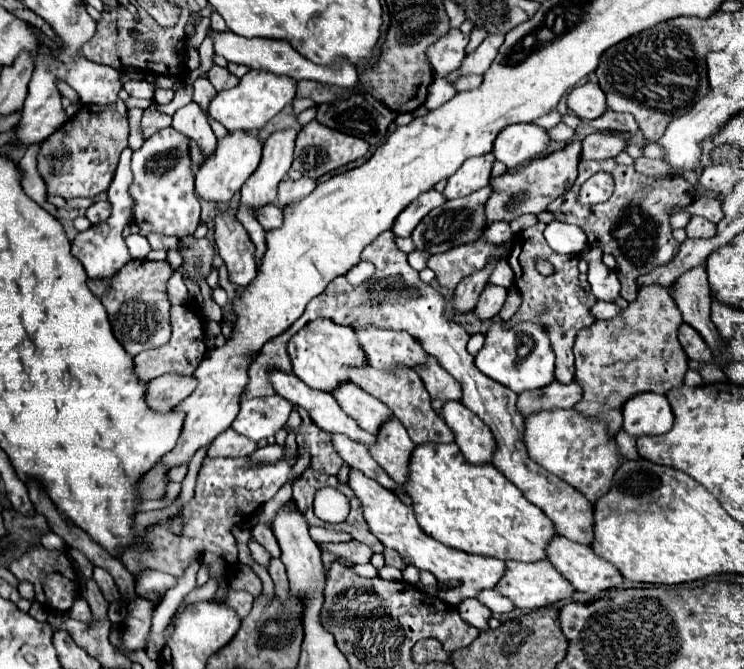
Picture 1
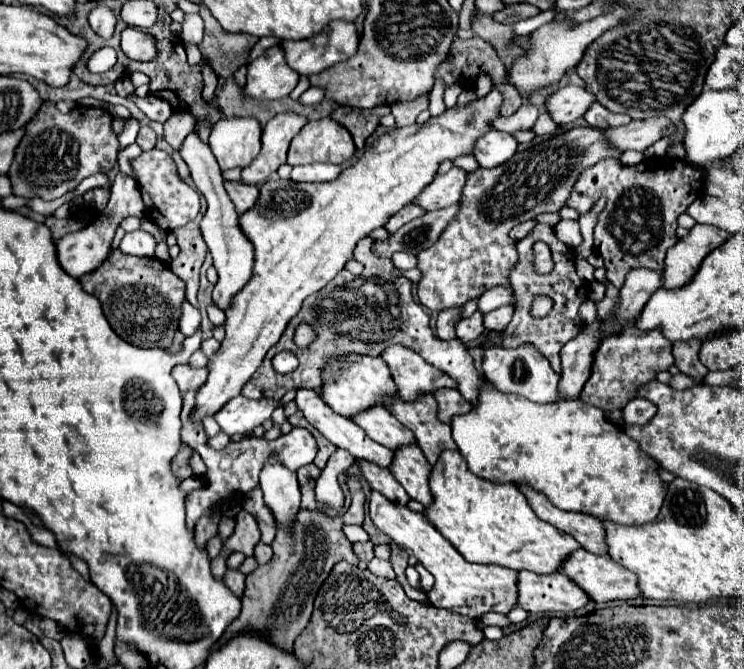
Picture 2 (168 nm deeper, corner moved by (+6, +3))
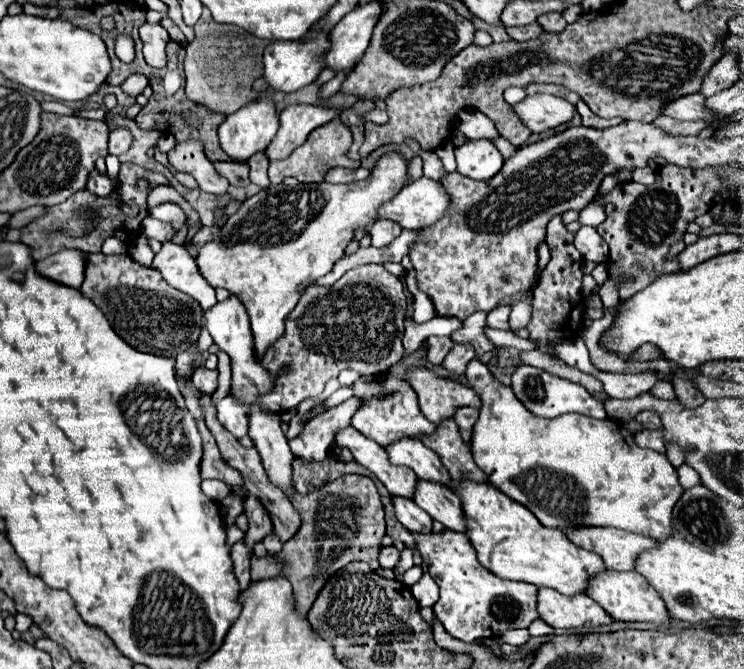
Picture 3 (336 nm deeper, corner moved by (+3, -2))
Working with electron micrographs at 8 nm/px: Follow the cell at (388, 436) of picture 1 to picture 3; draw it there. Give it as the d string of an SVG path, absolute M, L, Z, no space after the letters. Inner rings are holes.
M419 480L415 504L421 506L433 520L441 522L447 530L467 532L463 502L453 490L447 490L447 486Z

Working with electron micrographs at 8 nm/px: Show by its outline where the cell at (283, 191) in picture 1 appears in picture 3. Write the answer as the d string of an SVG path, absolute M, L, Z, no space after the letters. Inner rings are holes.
M333 168L333 170L325 176L325 182L331 182L331 184L351 184L351 182L365 180L369 174L371 174L371 170L367 170L367 168L357 168L357 170Z

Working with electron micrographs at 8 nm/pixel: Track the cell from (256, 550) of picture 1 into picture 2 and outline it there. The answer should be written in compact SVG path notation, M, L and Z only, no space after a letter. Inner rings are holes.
M240 509L238 515L234 517L234 521L236 521L234 533L232 533L232 537L224 543L224 549L226 549L228 553L230 553L230 551L240 551L240 553L244 553L246 557L252 557L252 555L254 555L254 547L256 547L258 541L260 541L260 531L258 531L258 527L256 527L256 519L254 519L248 511Z

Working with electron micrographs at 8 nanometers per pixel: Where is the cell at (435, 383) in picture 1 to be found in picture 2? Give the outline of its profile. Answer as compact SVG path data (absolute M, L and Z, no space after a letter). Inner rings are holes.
M438 389L434 399L438 401L438 419L442 423L450 423L454 415L462 415L472 409L472 405L456 389Z

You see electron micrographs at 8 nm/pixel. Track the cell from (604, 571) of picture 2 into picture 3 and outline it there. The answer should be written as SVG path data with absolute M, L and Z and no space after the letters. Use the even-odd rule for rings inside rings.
M603 572L591 580L591 588L587 588L587 596L599 602L605 612L619 622L653 622L671 626L671 616L665 608L663 598L655 592L655 588L639 574L639 572Z

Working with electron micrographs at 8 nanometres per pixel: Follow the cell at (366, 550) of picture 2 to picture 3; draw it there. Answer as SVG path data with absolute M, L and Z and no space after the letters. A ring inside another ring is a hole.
M387 546L387 548L383 548L381 554L379 554L379 564L381 564L383 568L395 568L397 562L399 562L399 558L401 558L401 552L399 552L395 546Z

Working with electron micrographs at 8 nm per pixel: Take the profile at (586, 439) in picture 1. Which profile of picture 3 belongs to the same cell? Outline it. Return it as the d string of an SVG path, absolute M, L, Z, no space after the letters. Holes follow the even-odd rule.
M477 358L467 366L465 376L469 386L483 400L471 440L475 464L487 474L495 488L529 508L543 526L561 532L581 526L613 526L655 540L667 540L673 534L673 508L685 490L665 454L639 448L633 434L611 418L591 420L589 416L567 414L555 420L539 420L539 416L531 416L531 412L519 404L511 388L497 382L489 368Z

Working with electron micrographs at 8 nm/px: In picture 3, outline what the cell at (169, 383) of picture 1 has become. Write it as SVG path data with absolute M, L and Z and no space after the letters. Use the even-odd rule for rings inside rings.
M199 366L193 374L193 384L197 390L213 394L217 390L217 370L207 370L205 366Z

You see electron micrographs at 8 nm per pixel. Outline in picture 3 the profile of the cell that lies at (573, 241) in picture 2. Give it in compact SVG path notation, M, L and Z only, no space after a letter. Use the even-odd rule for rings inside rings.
M583 226L577 234L575 234L575 248L585 256L591 258L593 262L605 262L609 256L609 248L607 244L601 240L601 236L597 234L595 228L591 226Z

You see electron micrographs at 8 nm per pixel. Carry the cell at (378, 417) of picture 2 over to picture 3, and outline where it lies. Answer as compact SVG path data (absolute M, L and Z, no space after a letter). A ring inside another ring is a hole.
M397 440L387 448L387 454L391 456L393 464L401 464L411 468L419 480L431 480L441 482L443 486L455 490L455 484L447 472L447 468L441 464L441 458L427 448L421 440Z

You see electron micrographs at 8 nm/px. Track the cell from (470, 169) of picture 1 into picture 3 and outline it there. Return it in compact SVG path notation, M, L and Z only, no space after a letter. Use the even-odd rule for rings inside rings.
M423 176L407 184L395 198L383 202L377 210L377 220L393 220L403 230L419 230L439 220L447 204L443 186Z

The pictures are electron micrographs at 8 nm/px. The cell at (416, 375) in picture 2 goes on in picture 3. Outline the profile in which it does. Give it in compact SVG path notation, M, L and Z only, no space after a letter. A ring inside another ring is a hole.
M409 370L409 382L419 396L421 412L433 424L441 424L443 420L453 418L455 410L463 406L481 408L481 398L473 388L445 378L437 378L431 370Z

